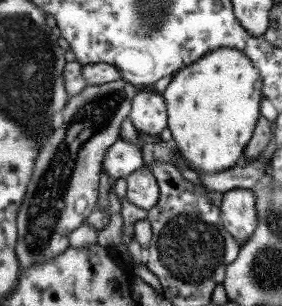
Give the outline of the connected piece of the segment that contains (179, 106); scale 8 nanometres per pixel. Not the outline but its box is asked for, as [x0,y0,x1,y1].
[161,49,263,175]

